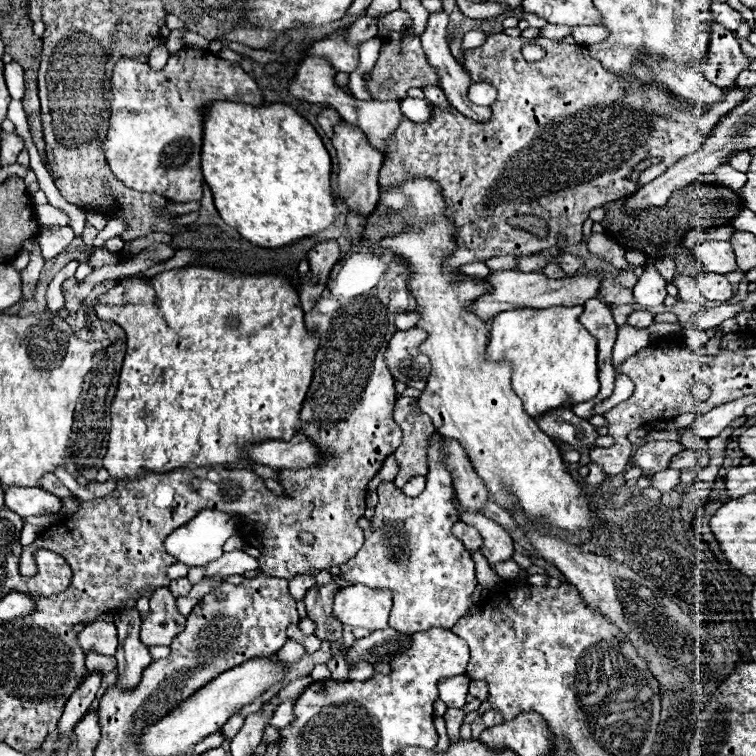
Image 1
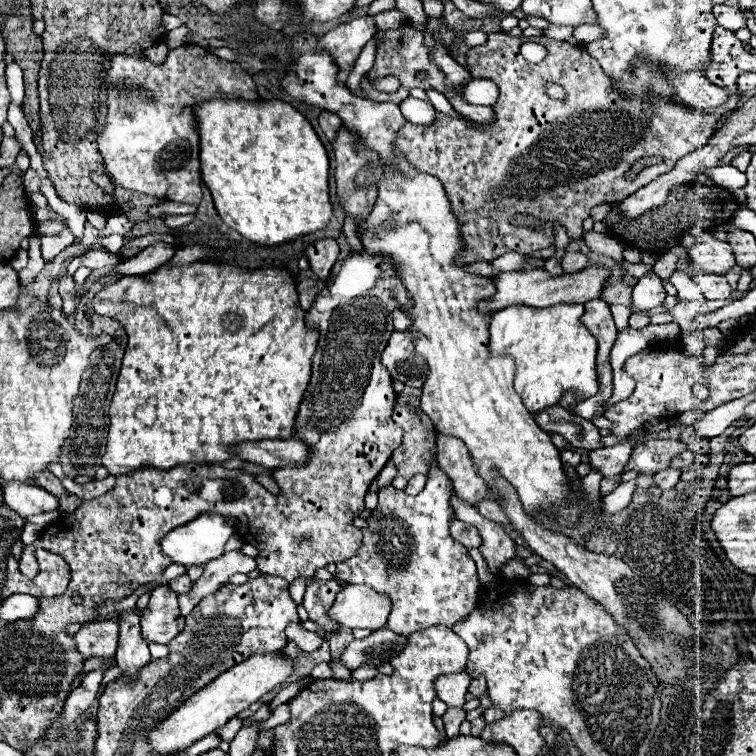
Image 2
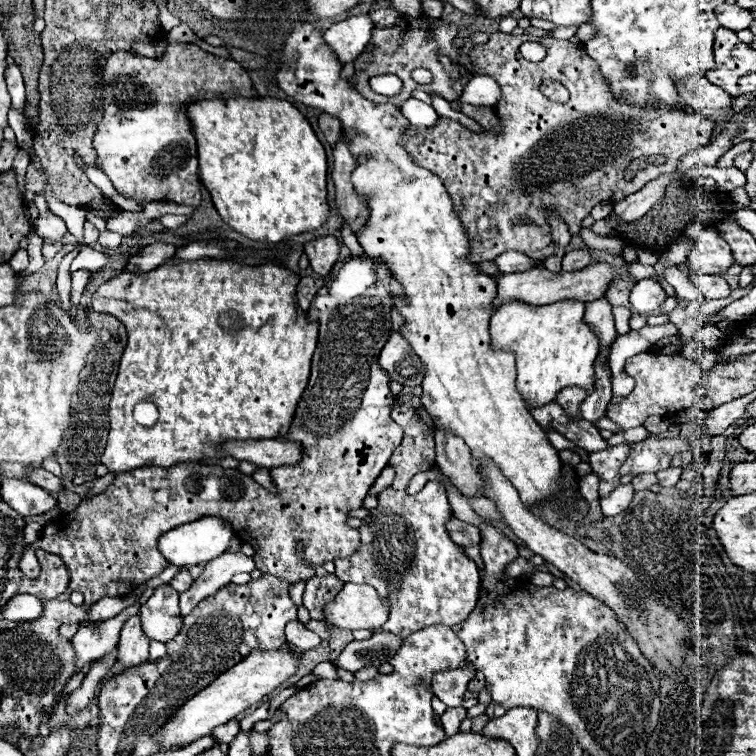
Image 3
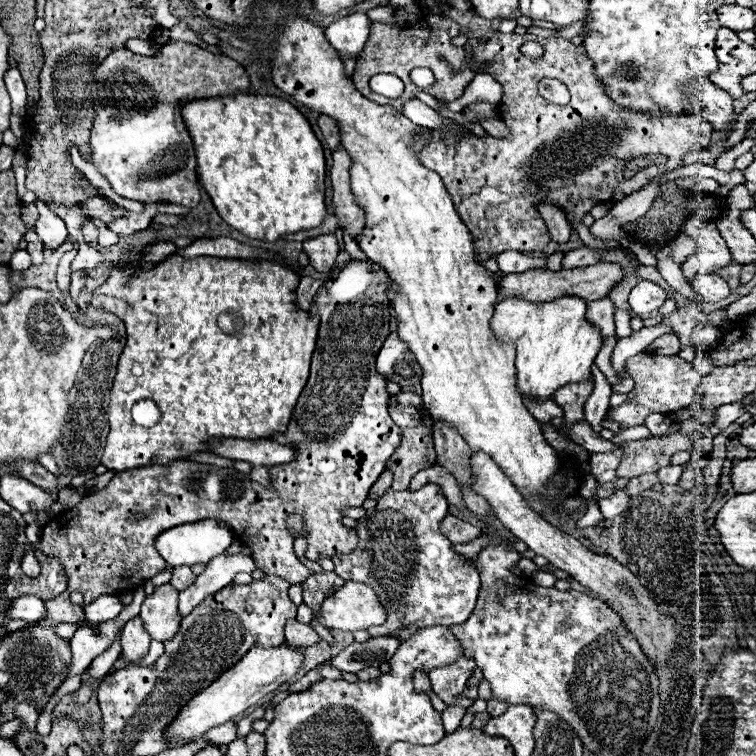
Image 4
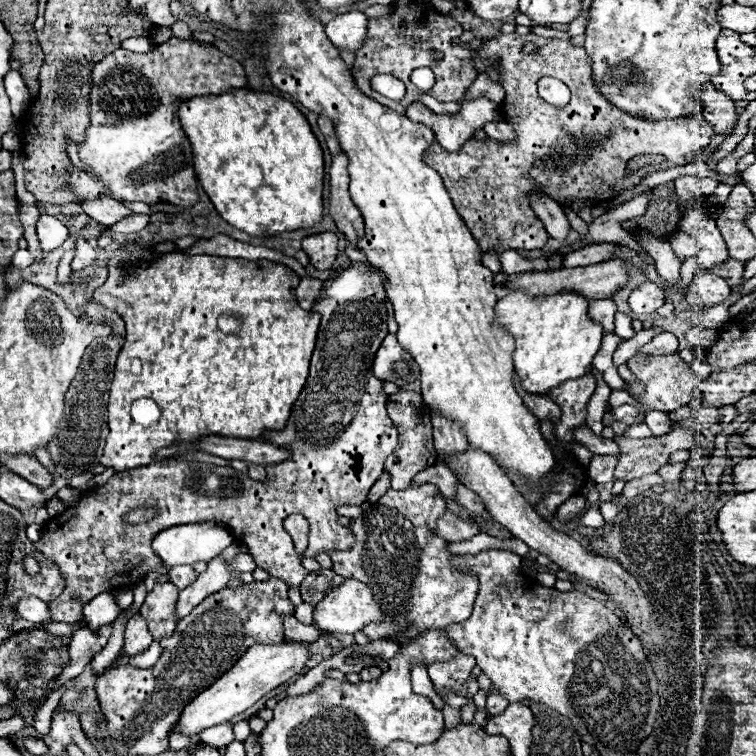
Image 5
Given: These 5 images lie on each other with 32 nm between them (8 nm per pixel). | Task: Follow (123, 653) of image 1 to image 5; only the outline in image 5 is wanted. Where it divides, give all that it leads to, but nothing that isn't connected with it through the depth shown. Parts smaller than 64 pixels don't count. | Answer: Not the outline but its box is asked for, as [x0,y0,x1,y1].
[124,614,152,656]

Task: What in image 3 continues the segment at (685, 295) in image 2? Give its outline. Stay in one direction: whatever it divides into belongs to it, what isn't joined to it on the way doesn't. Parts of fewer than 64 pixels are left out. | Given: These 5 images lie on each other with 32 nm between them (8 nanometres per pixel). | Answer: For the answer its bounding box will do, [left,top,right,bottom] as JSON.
[664,266,700,302]

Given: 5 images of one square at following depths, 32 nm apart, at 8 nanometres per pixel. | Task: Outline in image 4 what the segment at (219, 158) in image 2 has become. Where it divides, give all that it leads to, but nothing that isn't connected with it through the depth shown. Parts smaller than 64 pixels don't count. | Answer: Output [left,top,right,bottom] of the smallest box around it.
[182,94,326,240]

